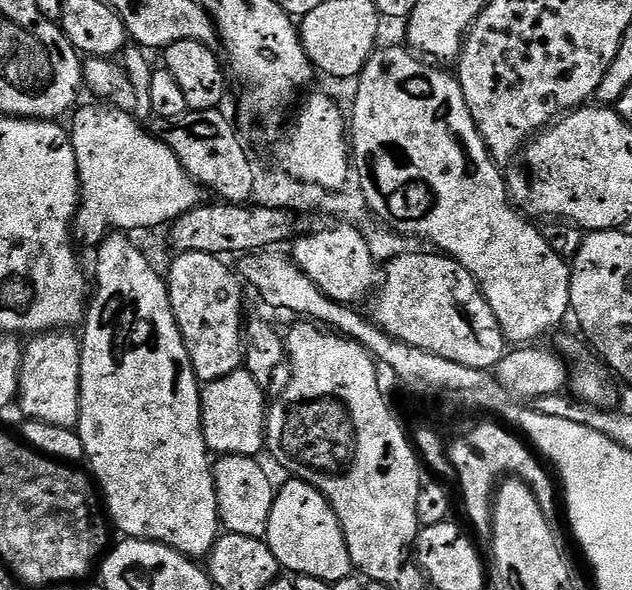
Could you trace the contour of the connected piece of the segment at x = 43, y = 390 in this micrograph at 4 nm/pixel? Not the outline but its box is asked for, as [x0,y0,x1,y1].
[20,331,82,427]

